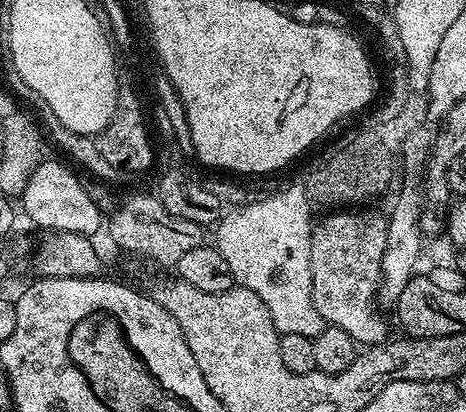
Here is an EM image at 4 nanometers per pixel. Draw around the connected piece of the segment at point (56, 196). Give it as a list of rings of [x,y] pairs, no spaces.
[[[47,157],[41,165],[37,165],[37,169],[33,169],[33,177],[29,177],[29,185],[25,185],[25,193],[21,196],[23,211],[37,226],[44,227],[44,232],[64,231],[95,237],[99,226],[102,223],[104,226],[105,215],[93,205],[92,198],[86,193],[84,181],[70,171],[72,168],[66,162],[63,163]]]

